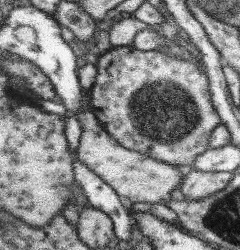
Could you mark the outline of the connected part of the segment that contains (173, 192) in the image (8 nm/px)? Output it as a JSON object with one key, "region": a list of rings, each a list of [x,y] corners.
{"region":[[[84,109],[83,114],[78,115],[82,123],[83,139],[78,147],[78,158],[88,165],[94,173],[103,181],[106,181],[113,189],[130,204],[134,203],[160,203],[180,198],[179,189],[183,183],[183,173],[177,165],[153,159],[141,151],[133,151],[119,143],[111,136],[100,123],[96,112]]]}

